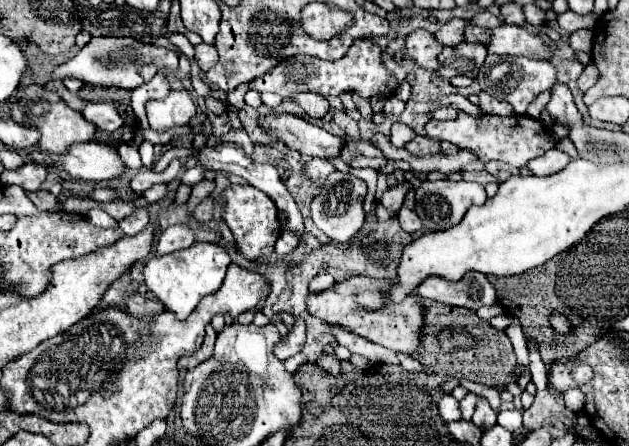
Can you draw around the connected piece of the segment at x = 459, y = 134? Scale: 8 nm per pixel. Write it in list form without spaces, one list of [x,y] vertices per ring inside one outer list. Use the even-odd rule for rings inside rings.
[[[461,112],[455,120],[431,120],[427,126],[427,136],[429,138],[437,138],[437,140],[449,140],[453,144],[457,144],[459,148],[467,148],[471,152],[477,154],[477,158],[481,162],[491,162],[491,160],[499,160],[499,162],[507,162],[511,166],[523,168],[527,166],[529,160],[537,158],[539,154],[545,154],[545,150],[553,148],[555,142],[549,138],[549,130],[533,118],[527,116],[495,116],[495,114],[483,114],[479,118],[473,118],[465,112]]]

